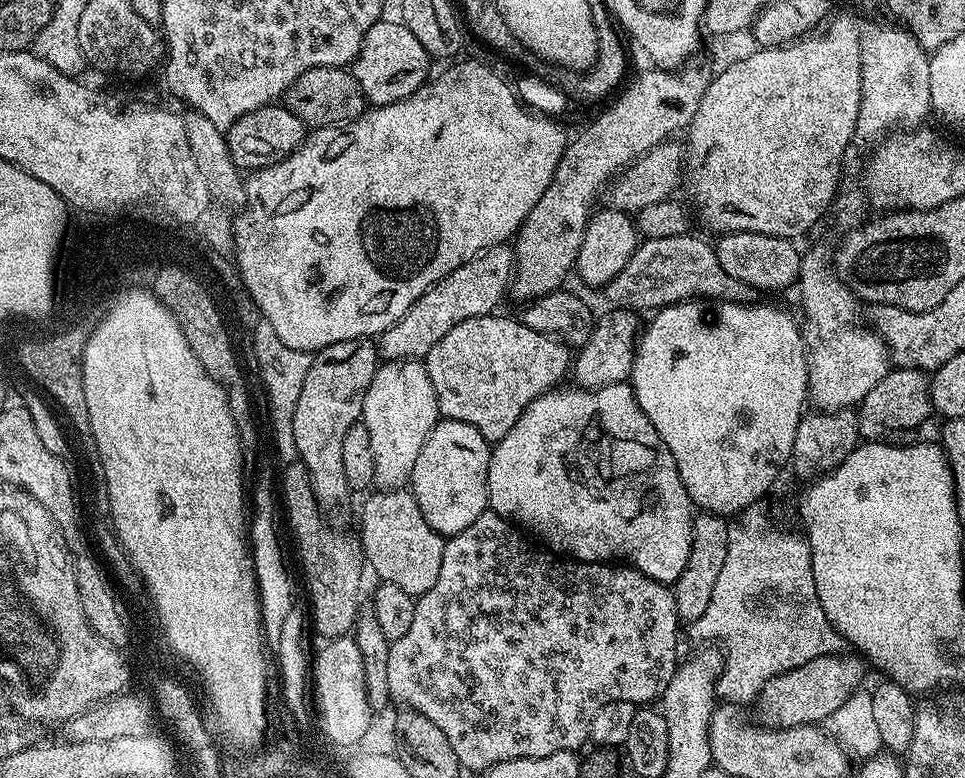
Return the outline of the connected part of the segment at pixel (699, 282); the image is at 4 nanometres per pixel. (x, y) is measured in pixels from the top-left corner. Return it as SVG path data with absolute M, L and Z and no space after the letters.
M691 234L637 243L630 262L626 262L623 270L606 285L606 292L609 305L629 310L659 310L669 304L692 302L697 298L704 302L747 304L758 296L757 289L738 278L730 278L730 274L722 270L722 262L718 262L711 243L707 244Z

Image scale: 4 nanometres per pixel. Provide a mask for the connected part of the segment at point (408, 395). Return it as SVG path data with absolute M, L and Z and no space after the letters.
M389 359L384 363L377 367L366 390L362 423L370 430L375 483L381 489L396 490L409 483L414 462L418 462L418 454L422 454L422 446L441 415L430 374L419 359Z

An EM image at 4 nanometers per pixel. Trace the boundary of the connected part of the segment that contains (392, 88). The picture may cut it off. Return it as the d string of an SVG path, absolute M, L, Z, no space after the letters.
M387 18L377 20L376 25L364 35L360 52L350 65L353 78L364 91L365 97L373 105L393 104L395 100L404 100L410 94L424 87L429 79L428 51L410 34L410 30L402 22L396 24Z

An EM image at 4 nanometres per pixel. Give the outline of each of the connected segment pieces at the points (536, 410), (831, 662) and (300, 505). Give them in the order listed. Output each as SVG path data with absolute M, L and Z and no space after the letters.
M621 382L591 390L580 390L577 391L577 396L572 392L560 391L546 391L534 402L530 402L530 406L518 418L516 425L501 440L495 441L492 448L492 465L488 471L488 508L497 512L502 519L523 526L529 533L532 531L533 537L541 536L545 540L543 543L553 553L563 554L565 557L581 562L627 562L657 584L675 585L680 579L682 570L686 570L686 562L690 560L694 505L678 474L674 454L670 454L658 430L654 430L650 418L646 418L631 383Z
M848 655L819 656L802 666L784 672L781 676L776 676L765 686L762 700L768 703L770 711L780 715L779 723L784 726L819 725L827 721L843 704L853 699L852 691L864 680L865 661L859 655Z
M293 462L282 475L282 487L288 494L288 501L282 505L282 512L288 515L288 524L292 527L292 532L296 535L296 548L300 551L300 564L304 567L304 580L308 583L308 600L310 605L310 624L316 627L316 632L323 638L334 636L345 636L353 631L356 608L361 599L360 591L360 564L362 568L362 552L357 541L348 536L343 536L340 532L328 528L324 521L325 513L316 500L315 493L312 492L312 480L308 477L308 471L299 462Z

